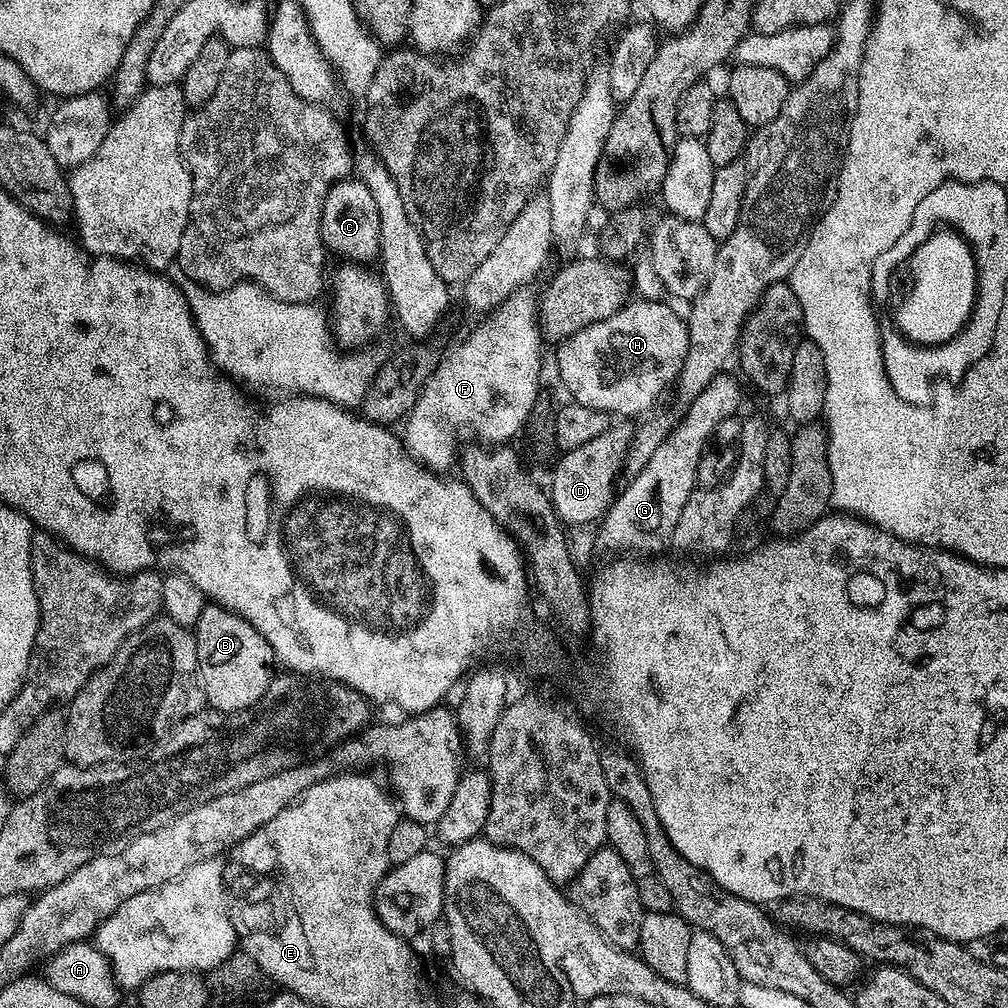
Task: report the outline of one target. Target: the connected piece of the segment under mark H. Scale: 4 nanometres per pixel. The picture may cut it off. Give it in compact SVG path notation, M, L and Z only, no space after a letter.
M636 300L624 305L618 309L614 314L610 314L610 318L606 318L602 322L594 322L590 326L586 326L582 330L573 333L572 336L567 336L565 340L559 341L556 352L556 368L560 371L560 380L564 383L564 388L569 392L571 399L578 404L584 404L587 408L597 408L600 412L611 412L620 418L633 418L639 417L641 414L647 413L648 408L660 395L664 392L664 387L671 385L679 376L684 359L688 353L688 326L683 315L680 316L668 304L663 304L660 300Z

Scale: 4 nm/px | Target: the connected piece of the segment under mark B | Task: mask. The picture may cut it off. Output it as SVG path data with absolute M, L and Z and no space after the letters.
M209 603L205 605L199 621L194 629L196 649L198 650L198 666L200 667L200 685L204 687L204 699L215 711L231 714L245 712L248 708L255 708L260 699L266 694L274 675L278 661L272 648L262 638L258 630L250 622L246 622L235 612L229 611L220 605Z

